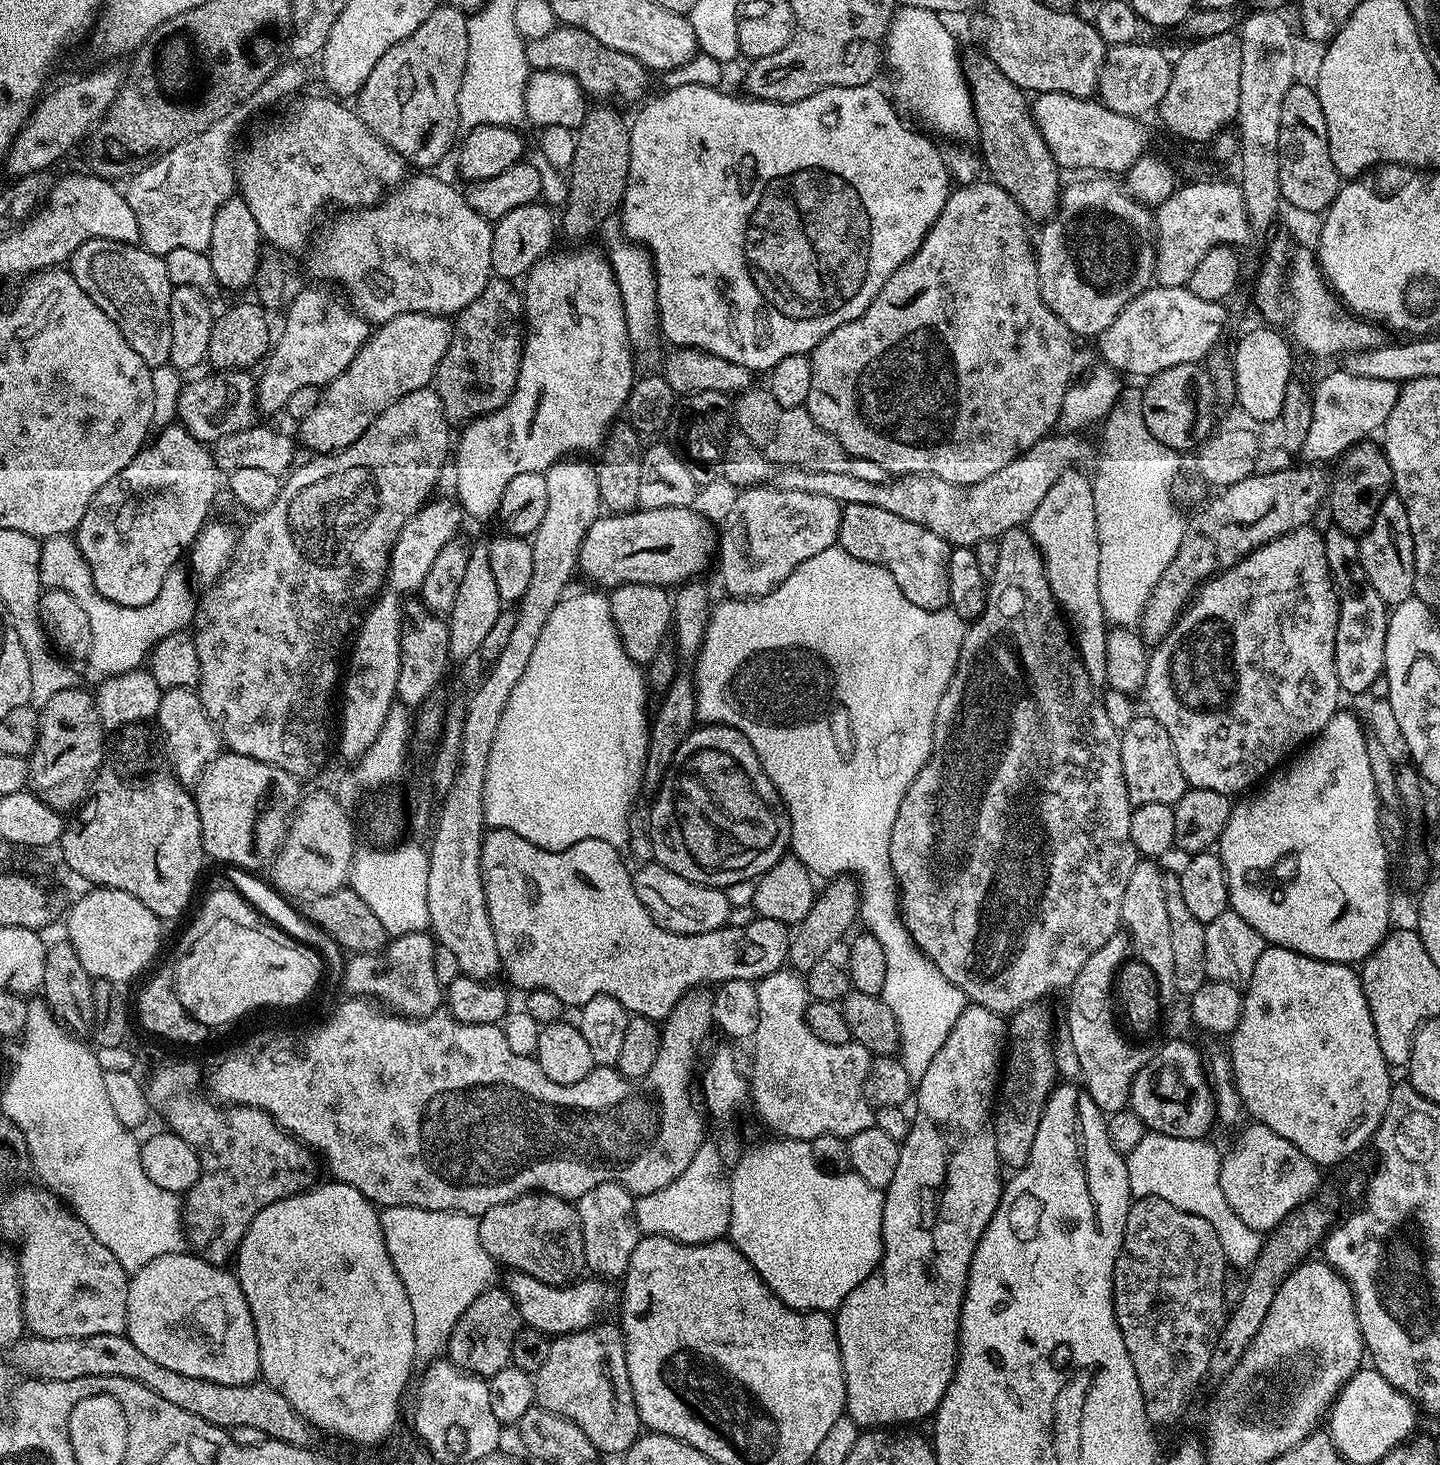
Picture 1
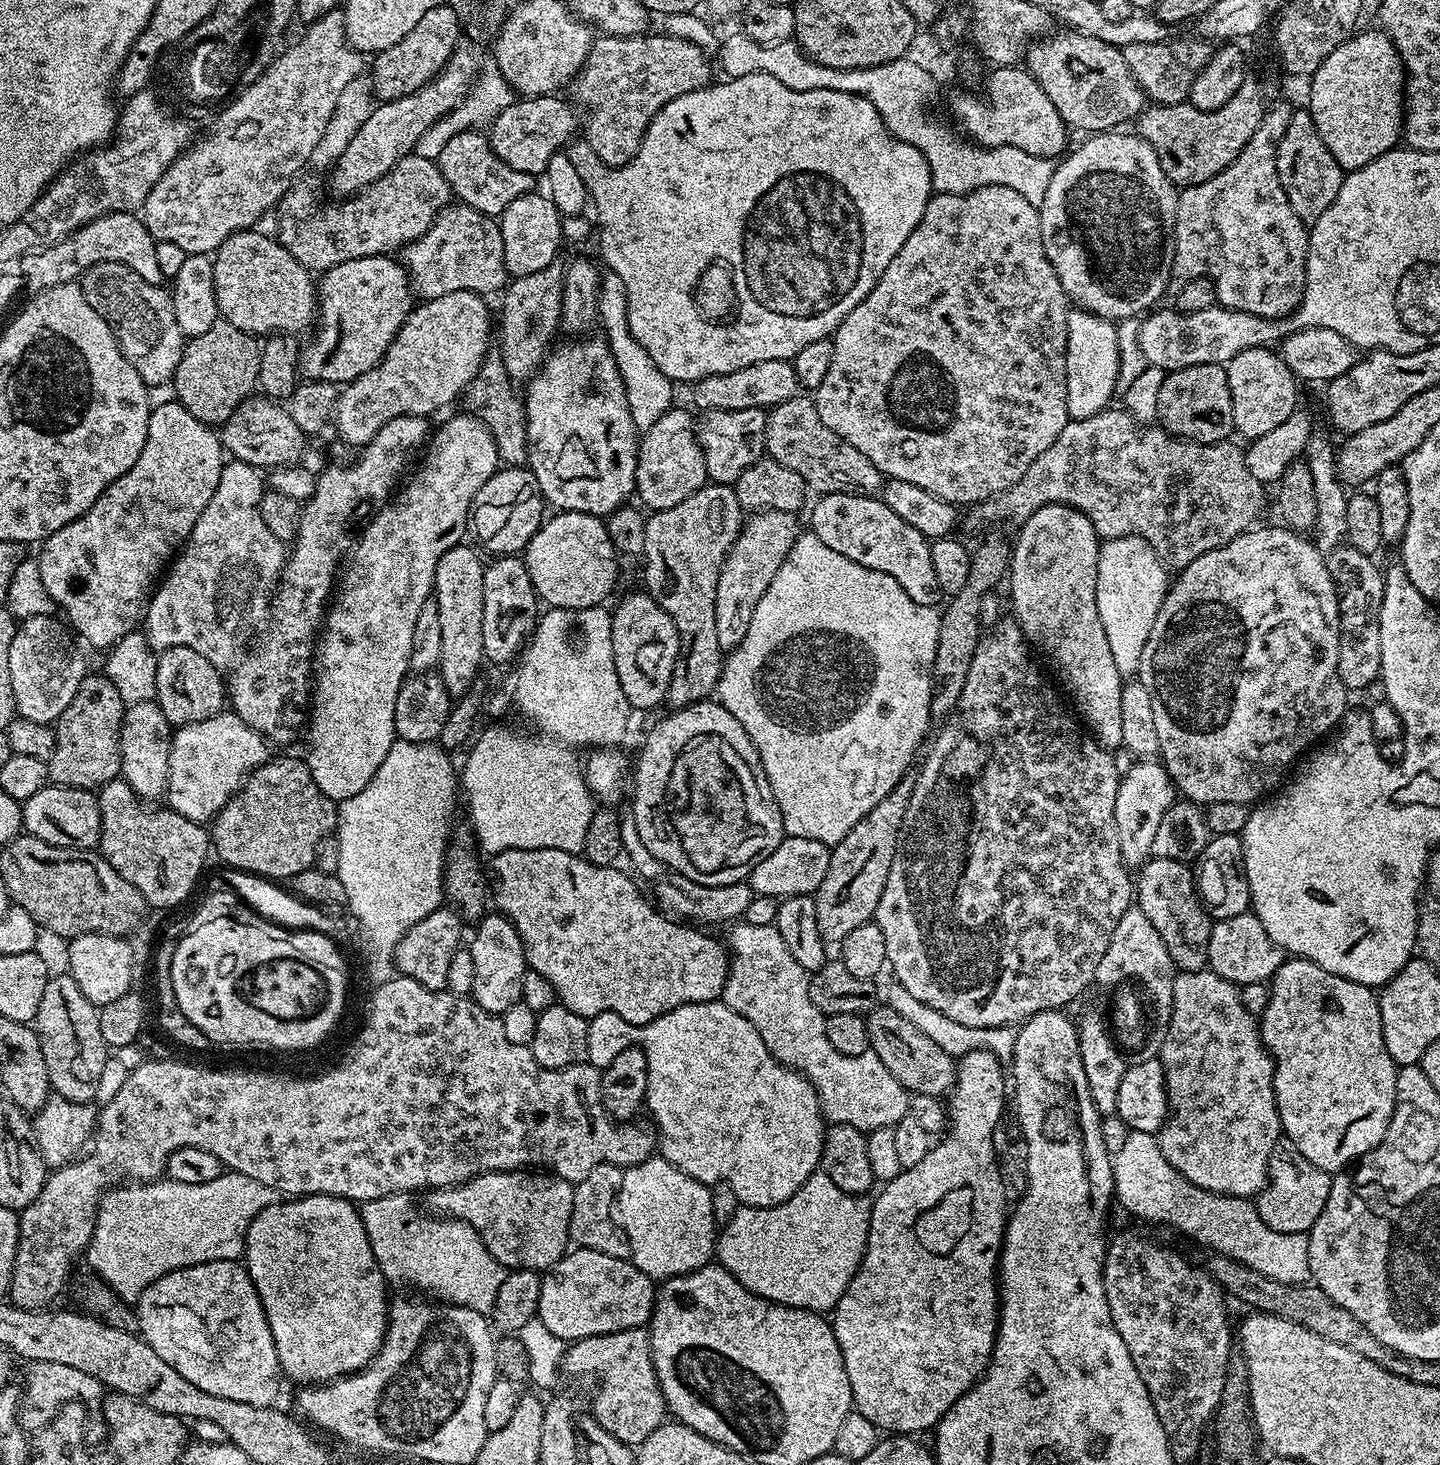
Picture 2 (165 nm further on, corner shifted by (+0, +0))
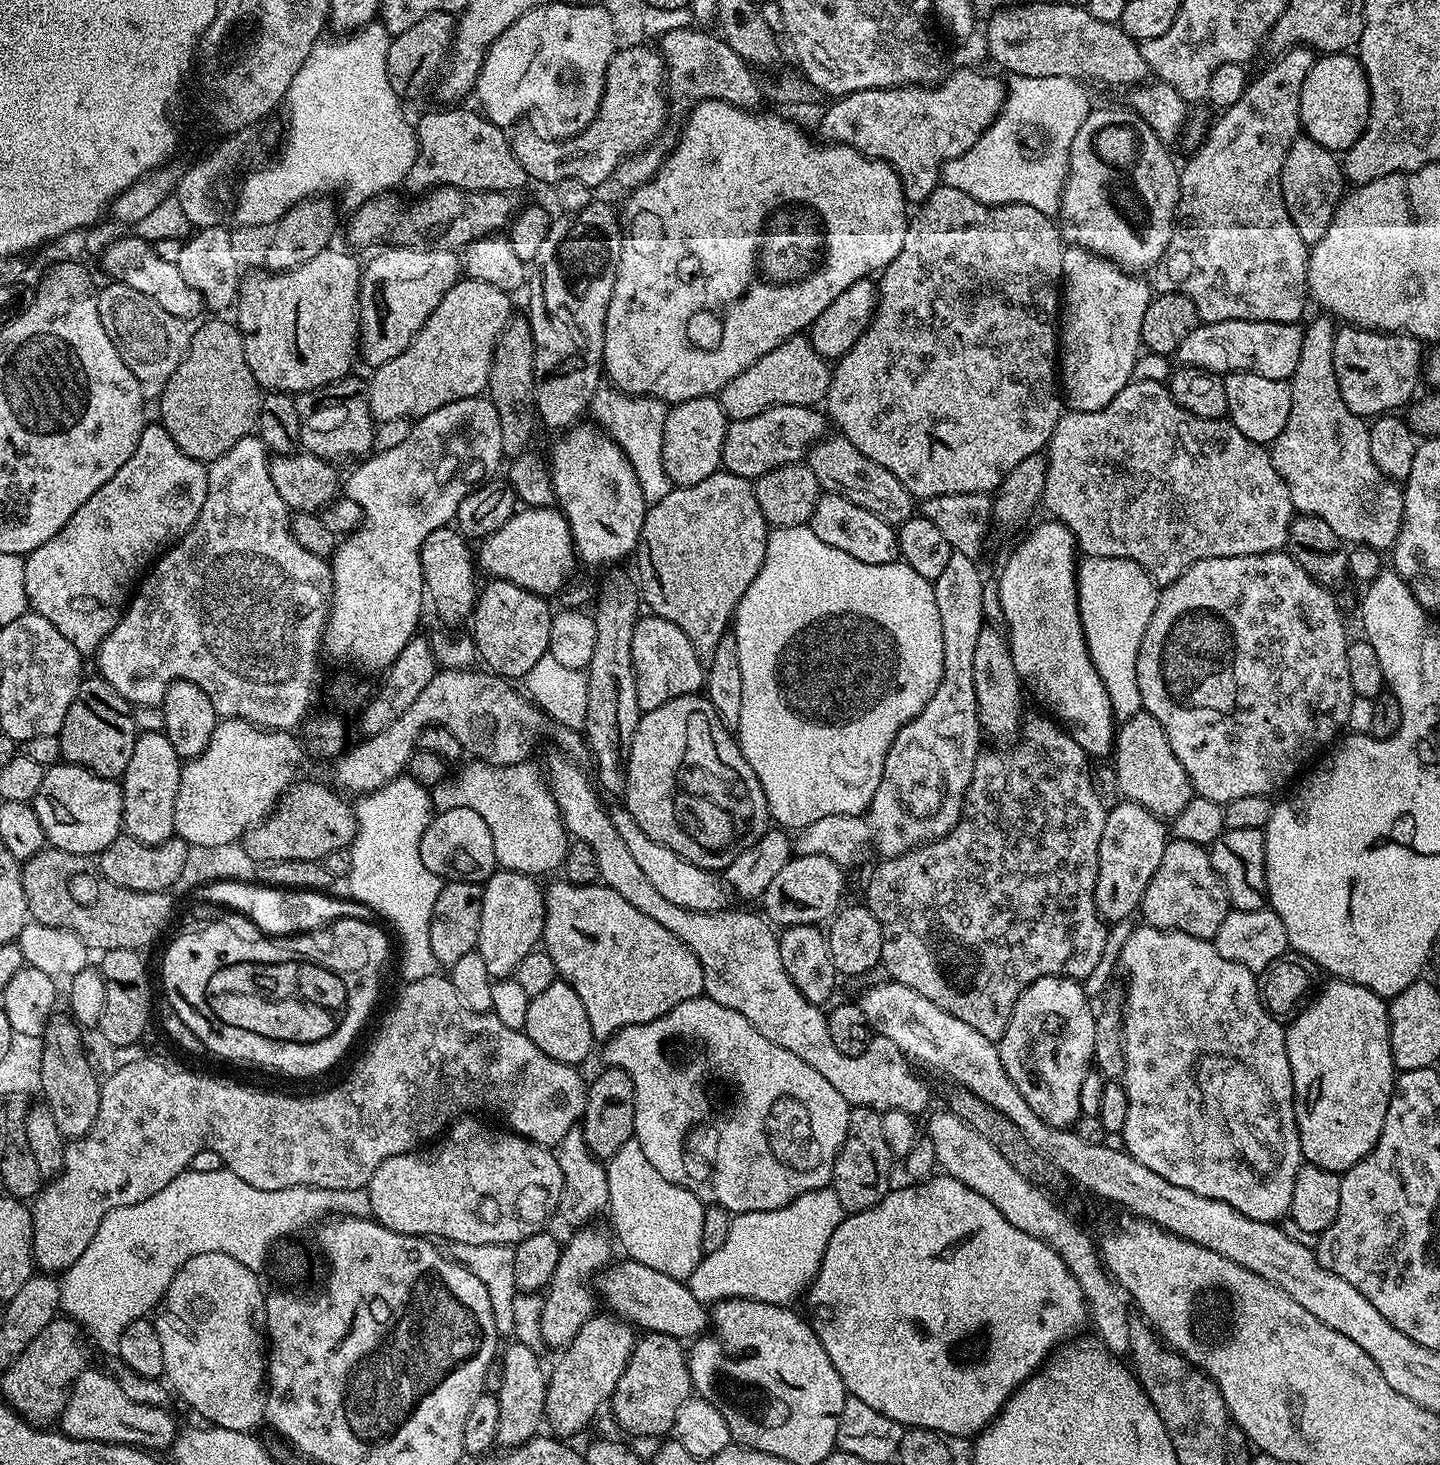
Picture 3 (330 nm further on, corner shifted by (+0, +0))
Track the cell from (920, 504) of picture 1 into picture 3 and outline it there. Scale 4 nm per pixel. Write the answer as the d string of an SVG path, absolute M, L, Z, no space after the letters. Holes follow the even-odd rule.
M1133 379L1102 410L1093 412L1061 411L1058 426L1054 426L1054 434L1048 439L1046 449L1048 469L1046 470L1045 490L1042 499L1043 507L1048 507L1047 515L1065 524L1072 531L1078 542L1078 548L1085 557L1122 558L1133 560L1146 570L1153 584L1163 586L1173 584L1194 562L1202 562L1206 558L1230 558L1231 556L1249 556L1250 554L1266 554L1279 552L1288 543L1288 531L1294 519L1294 509L1290 490L1274 470L1271 451L1263 444L1255 444L1238 426L1234 426L1227 418L1207 420L1190 414L1178 402L1174 402L1171 391L1158 380Z

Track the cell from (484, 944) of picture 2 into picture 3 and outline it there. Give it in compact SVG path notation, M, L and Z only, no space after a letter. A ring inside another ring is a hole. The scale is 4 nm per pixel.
M497 870L482 885L484 889L482 922L478 926L478 942L475 952L482 954L482 962L486 966L486 970L490 970L493 978L511 977L516 971L518 962L522 962L522 958L526 958L526 954L537 951L538 945L541 943L546 906L544 905L544 888L536 880L539 879L535 875L526 872Z

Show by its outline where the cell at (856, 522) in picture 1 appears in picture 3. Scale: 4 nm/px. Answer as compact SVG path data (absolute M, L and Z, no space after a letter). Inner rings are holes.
M833 492L821 495L814 506L810 527L818 538L822 538L822 542L826 542L826 546L834 546L834 550L842 550L850 554L850 558L858 558L858 562L895 564L901 559L897 529L893 525L878 518L878 514L862 510L862 506L854 506L854 502Z

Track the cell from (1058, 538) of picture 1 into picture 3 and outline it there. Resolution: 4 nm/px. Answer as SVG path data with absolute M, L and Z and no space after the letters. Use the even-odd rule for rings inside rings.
M1055 518L1045 519L1045 524L1040 524L1012 553L1008 556L1008 561L1004 564L1004 569L1000 572L1000 612L1004 615L1004 620L1008 623L1006 629L1006 637L1009 644L1010 654L1013 656L1014 668L1020 676L1020 683L1030 693L1033 692L1051 713L1057 721L1063 722L1066 725L1066 731L1074 738L1074 742L1078 742L1078 746L1082 746L1082 750L1088 753L1089 757L1096 756L1111 757L1114 752L1116 743L1116 729L1118 721L1112 710L1110 702L1110 694L1106 694L1106 686L1102 682L1102 678L1098 674L1098 670L1094 666L1094 662L1088 653L1088 643L1084 637L1082 630L1082 618L1080 617L1080 599L1076 593L1076 569L1078 567L1078 542L1072 536L1072 531L1065 524L1061 524Z

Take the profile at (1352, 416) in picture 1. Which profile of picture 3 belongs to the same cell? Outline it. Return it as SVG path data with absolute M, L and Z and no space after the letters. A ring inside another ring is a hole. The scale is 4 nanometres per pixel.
M1344 326L1337 331L1332 361L1342 402L1361 418L1403 409L1417 395L1416 387L1422 384L1422 344L1415 336Z

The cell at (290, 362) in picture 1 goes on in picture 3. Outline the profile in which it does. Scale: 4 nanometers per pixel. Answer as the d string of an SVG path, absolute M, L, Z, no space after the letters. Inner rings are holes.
M388 246L380 251L384 252L378 253L369 264L365 263L360 274L360 307L358 309L360 314L360 343L358 345L358 356L361 361L365 360L370 366L369 369L372 370L390 362L390 358L398 358L398 354L402 354L402 350L406 350L410 346L410 342L418 334L418 330L422 330L426 318L430 318L430 314L434 314L434 310L438 310L438 302L442 302L442 298L446 298L446 294L462 276L461 257L451 248L398 248Z

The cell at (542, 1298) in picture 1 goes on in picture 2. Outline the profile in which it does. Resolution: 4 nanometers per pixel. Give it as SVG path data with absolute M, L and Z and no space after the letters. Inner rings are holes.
M576 1246L565 1252L557 1264L543 1273L536 1316L551 1334L565 1342L610 1334L618 1330L642 1328L651 1321L652 1309L656 1304L656 1290L654 1280L636 1268L631 1259L610 1258L610 1254L598 1254L598 1250Z

